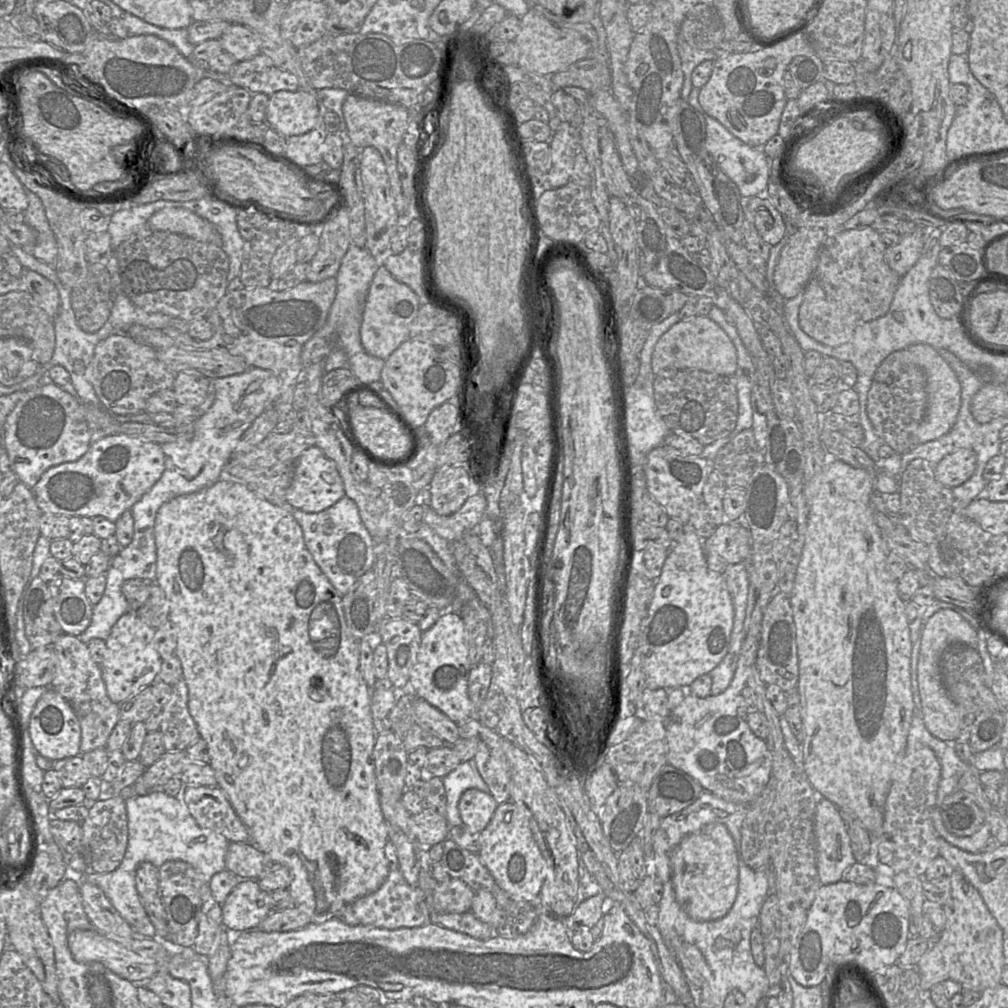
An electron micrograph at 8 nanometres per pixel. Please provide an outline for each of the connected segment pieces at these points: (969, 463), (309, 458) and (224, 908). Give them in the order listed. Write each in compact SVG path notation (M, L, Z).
M962 448L946 455L934 466L935 478L948 488L965 483L977 467L976 453L971 449Z
M316 445L306 449L294 467L292 479L286 491L286 502L305 512L320 512L335 504L344 495L343 481L334 461Z
M240 879L221 905L222 922L231 934L256 929L263 919L271 913L271 892L263 891L257 880Z

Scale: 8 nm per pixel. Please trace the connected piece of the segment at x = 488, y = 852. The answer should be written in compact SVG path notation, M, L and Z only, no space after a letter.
M512 800L498 804L495 813L480 833L481 863L496 883L515 899L531 900L538 897L547 875L547 863L530 829L525 810Z

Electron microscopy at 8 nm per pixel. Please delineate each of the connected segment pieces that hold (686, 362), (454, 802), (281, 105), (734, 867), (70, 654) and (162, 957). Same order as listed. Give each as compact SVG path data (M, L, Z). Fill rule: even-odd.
M694 316L674 324L657 341L651 359L657 375L664 369L697 369L731 377L737 369L737 352L725 331L707 316Z
M474 759L461 762L453 771L442 778L446 793L446 814L450 827L464 825L458 810L458 803L464 791L476 788L490 792L488 785L481 777Z
M282 90L269 96L265 122L284 137L297 136L321 124L322 113L314 92Z
M720 823L685 837L673 850L670 863L675 898L691 919L715 921L729 912L738 892L739 859L730 832Z
M62 634L53 643L53 647L57 652L57 665L50 688L53 688L70 703L79 719L80 752L86 753L105 748L113 728L120 720L120 706L113 702L107 694L101 667L92 658L88 645L78 636Z
M94 928L71 932L68 936L68 946L77 962L99 962L119 977L135 985L145 983L160 970L167 969L169 959L172 956L153 938L107 938Z

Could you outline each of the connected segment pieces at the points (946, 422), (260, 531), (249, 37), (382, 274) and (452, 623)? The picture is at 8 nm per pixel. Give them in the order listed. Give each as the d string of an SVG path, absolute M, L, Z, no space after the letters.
M914 344L906 349L915 357L917 364L926 375L927 408L921 423L912 433L912 445L915 448L920 444L938 439L950 431L959 413L961 387L955 372L935 348L928 344Z
M219 479L214 484L197 492L181 495L164 503L158 510L154 525L155 544L157 549L157 583L165 592L169 601L169 620L172 622L176 634L175 655L180 659L183 669L183 678L188 686L188 708L194 719L200 737L206 742L210 757L209 765L215 773L217 786L223 791L234 811L248 830L250 842L263 852L271 862L279 862L288 867L291 875L291 883L287 888L290 892L294 906L308 913L314 920L328 918L341 910L345 905L376 891L386 880L390 869L384 854L384 847L388 842L387 828L380 807L379 792L375 776L373 751L377 733L373 725L371 715L371 692L364 681L359 666L359 643L361 639L356 638L346 624L342 609L342 596L329 582L327 577L315 563L312 555L305 546L303 532L288 510L288 505L278 506L259 497L247 486L227 479Z
M230 24L220 41L223 51L232 54L237 62L250 60L261 53L258 34L242 24Z
M380 265L368 290L360 326L360 340L364 350L369 355L386 360L409 338L411 323L420 306L416 293L408 285L396 280L384 265Z
M442 611L437 621L422 632L419 650L410 670L408 689L452 721L464 722L474 715L476 709L468 695L469 672L470 660L464 622L458 611Z

